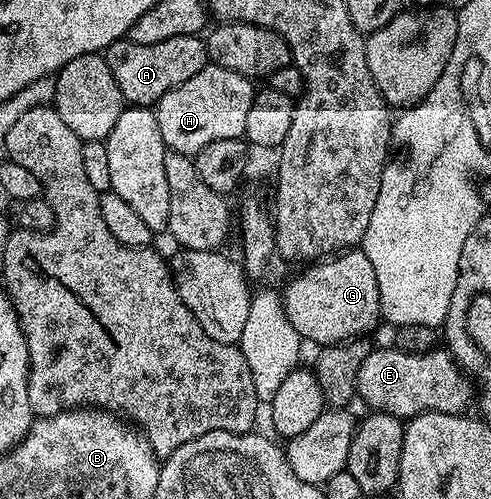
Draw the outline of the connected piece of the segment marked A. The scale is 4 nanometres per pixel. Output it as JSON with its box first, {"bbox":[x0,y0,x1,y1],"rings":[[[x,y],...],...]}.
{"bbox":[103,35,209,107],"rings":[[[180,35],[155,45],[139,45],[126,37],[106,47],[103,54],[107,69],[111,69],[115,76],[115,85],[119,85],[119,93],[123,93],[126,104],[139,107],[153,107],[163,93],[175,89],[175,85],[183,85],[183,81],[195,77],[195,73],[209,63],[209,54],[201,35]]]}

